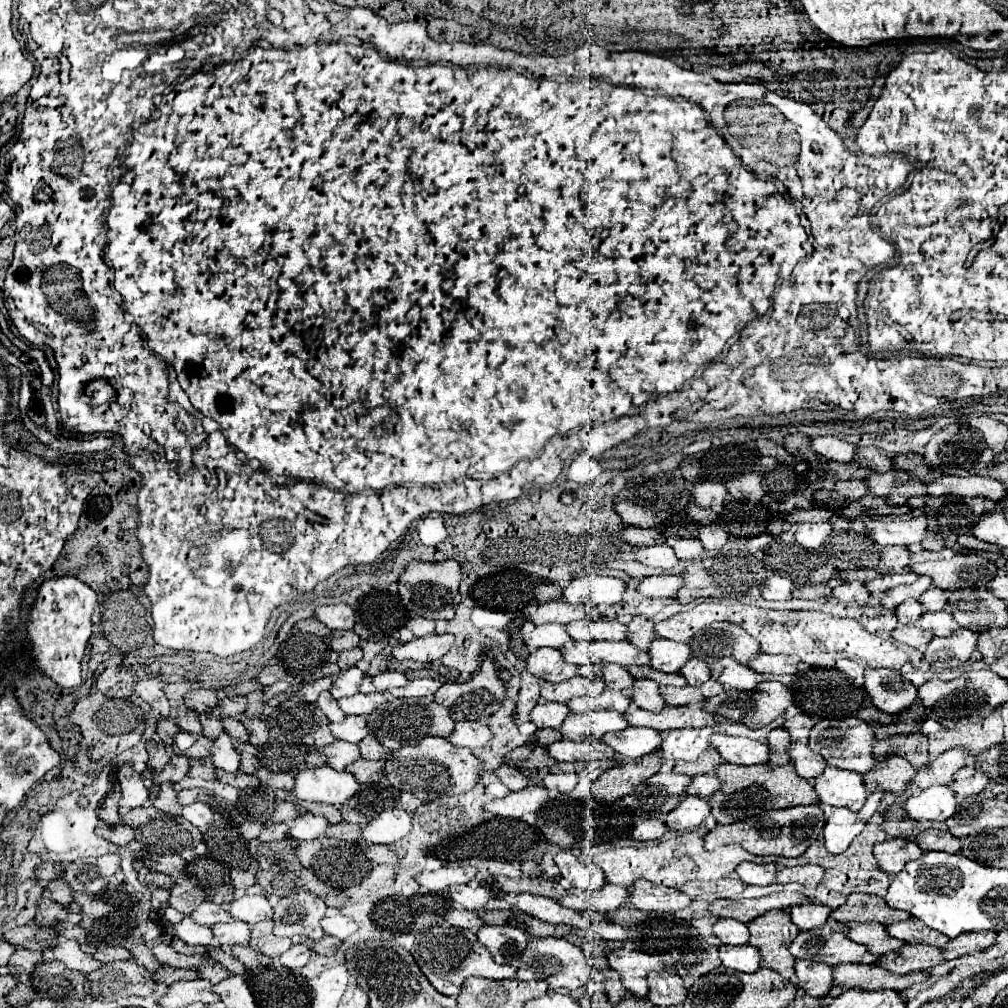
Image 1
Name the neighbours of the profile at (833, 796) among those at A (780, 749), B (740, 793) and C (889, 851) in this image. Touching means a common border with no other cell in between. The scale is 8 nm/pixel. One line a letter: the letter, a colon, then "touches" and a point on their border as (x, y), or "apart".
A: apart
B: touches (816, 791)
C: apart

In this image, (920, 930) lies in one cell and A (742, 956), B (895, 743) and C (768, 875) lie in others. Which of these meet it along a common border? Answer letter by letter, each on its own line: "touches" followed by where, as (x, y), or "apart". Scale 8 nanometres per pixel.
A: apart
B: apart
C: apart

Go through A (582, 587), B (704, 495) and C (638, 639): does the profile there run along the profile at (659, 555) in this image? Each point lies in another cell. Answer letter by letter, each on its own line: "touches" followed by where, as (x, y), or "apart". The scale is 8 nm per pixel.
A: apart
B: apart
C: apart

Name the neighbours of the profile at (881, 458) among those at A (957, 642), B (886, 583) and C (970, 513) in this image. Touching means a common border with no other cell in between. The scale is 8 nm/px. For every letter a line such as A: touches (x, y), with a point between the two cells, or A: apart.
A: apart
B: apart
C: apart

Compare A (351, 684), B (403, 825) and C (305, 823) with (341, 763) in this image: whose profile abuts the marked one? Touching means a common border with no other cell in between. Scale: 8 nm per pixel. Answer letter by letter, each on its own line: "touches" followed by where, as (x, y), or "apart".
A: apart
B: apart
C: apart

